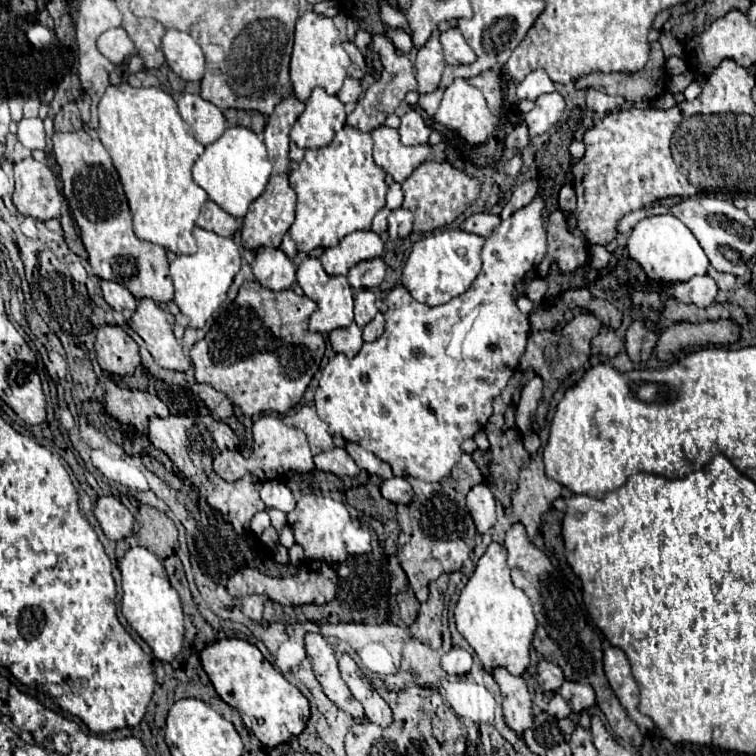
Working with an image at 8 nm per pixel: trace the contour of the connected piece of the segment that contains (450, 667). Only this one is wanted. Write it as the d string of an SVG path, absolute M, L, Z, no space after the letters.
M453 647L449 653L441 657L441 667L449 675L465 675L471 671L471 665L473 665L473 657L459 647Z

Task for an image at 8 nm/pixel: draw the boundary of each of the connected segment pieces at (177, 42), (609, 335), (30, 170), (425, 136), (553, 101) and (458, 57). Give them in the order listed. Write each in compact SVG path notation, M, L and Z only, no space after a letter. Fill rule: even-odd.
M167 29L161 39L167 65L185 81L201 81L205 73L205 57L199 43L183 31Z
M603 327L599 331L599 335L591 341L591 355L607 355L607 357L615 357L619 351L623 349L623 341L619 339L619 335L609 329Z
M27 157L15 163L15 193L13 205L19 213L37 221L59 217L63 195L57 187L57 179L45 163Z
M411 109L409 113L401 117L399 135L401 135L403 145L421 145L429 141L431 127L425 123L425 119L415 109Z
M557 91L541 95L535 101L535 109L525 115L525 121L529 125L529 133L531 135L545 133L549 127L553 127L561 119L563 113L565 113L565 101Z
M455 27L441 33L441 45L445 51L445 63L447 65L471 65L477 59L473 49L465 43L461 31Z

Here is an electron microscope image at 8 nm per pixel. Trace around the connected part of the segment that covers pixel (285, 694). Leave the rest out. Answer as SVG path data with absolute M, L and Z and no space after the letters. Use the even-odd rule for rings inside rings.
M223 639L201 651L201 663L219 697L235 707L247 729L265 745L277 747L303 733L309 721L309 701L245 639Z

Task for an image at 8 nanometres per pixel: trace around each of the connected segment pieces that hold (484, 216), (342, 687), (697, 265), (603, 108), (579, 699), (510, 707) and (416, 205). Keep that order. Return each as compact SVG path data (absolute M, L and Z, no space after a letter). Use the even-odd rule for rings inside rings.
M475 213L475 215L467 217L461 227L467 233L474 233L475 235L481 235L481 237L489 237L491 231L499 223L501 223L501 217L499 215L493 215L493 213Z
M307 633L305 635L305 645L307 645L307 655L313 661L313 671L317 681L321 683L325 695L345 713L353 715L359 721L365 721L365 713L363 713L363 705L351 695L351 691L347 689L345 681L339 675L339 667L337 667L337 659L335 659L335 651L333 647L325 641L323 635L319 633Z
M657 215L645 217L635 227L631 237L627 239L629 255L645 269L649 279L663 279L663 281L687 281L695 275L705 275L709 267L709 259L701 249L695 235L683 225L675 215Z
M587 89L585 93L585 105L589 111L595 111L595 113L609 113L613 109L619 109L625 105L625 99L621 97L611 97L611 95L605 95L597 89Z
M565 681L559 691L561 691L563 699L569 703L569 707L575 713L581 713L581 711L585 711L585 709L595 705L595 691L593 691L591 685L581 685L581 683Z
M495 667L493 677L503 695L503 715L507 725L517 735L523 735L523 731L533 725L533 701L527 691L525 679L511 675L505 667Z
M425 161L421 163L421 167L417 167L417 171L413 171L409 179L401 183L401 187L405 195L403 209L415 215L413 233L427 233L455 221L477 199L481 191L481 181L461 169L455 169L447 161Z

